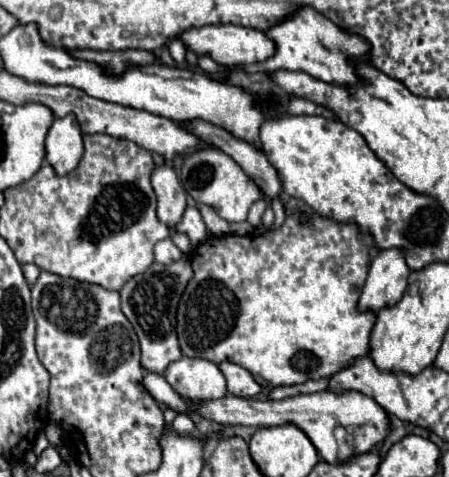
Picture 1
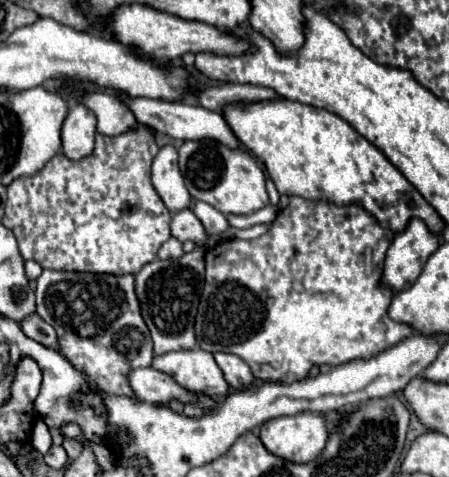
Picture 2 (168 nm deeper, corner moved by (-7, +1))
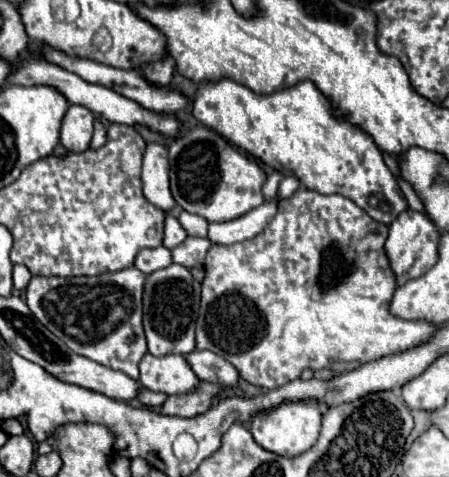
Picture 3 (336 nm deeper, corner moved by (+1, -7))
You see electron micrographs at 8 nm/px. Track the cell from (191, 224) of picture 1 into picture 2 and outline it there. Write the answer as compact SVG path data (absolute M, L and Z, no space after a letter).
M190 208L180 210L172 216L170 230L172 230L172 236L178 238L180 242L186 242L186 240L202 242L202 240L206 240L206 230Z

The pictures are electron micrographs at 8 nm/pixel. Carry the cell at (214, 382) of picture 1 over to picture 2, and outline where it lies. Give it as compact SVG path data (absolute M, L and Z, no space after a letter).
M202 348L166 352L154 356L152 368L170 374L182 388L206 396L226 396L228 382L220 372L214 356Z

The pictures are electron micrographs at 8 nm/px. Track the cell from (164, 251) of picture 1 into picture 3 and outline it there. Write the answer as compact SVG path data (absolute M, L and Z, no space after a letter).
M158 246L158 248L140 250L138 256L136 256L134 266L136 266L138 270L142 270L144 274L150 274L150 272L154 272L154 270L166 268L170 262L172 262L170 250L168 250L166 246Z

